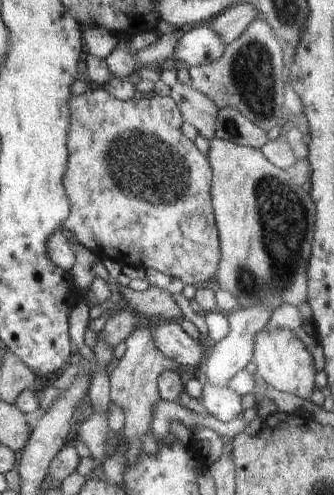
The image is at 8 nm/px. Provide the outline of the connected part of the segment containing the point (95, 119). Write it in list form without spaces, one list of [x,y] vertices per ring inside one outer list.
[[[96,88],[94,91],[88,89],[78,96],[70,94],[67,103],[69,104],[68,157],[62,183],[69,198],[70,213],[61,223],[62,229],[70,230],[78,242],[102,258],[114,259],[121,265],[154,268],[166,275],[181,279],[185,285],[211,284],[221,258],[221,247],[211,196],[213,175],[206,155],[200,152],[194,142],[182,133],[181,125],[184,121],[176,102],[170,96],[158,96],[153,93],[150,97],[130,98],[122,101],[112,97],[106,90]]]

